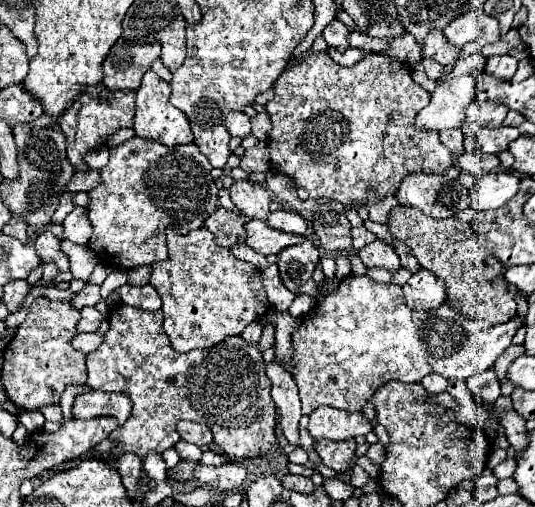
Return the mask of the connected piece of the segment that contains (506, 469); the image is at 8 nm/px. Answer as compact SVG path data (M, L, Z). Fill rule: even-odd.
M500 462L492 472L496 478L510 478L516 470L516 462Z

